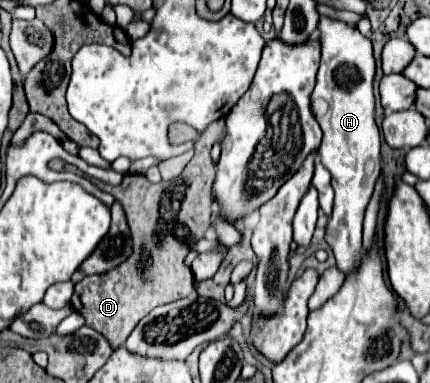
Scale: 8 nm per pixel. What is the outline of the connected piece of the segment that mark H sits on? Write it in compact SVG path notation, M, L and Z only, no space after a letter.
M320 18L318 30L322 60L312 92L312 112L324 132L320 156L332 174L332 188L336 192L334 210L326 224L326 242L336 256L338 268L348 274L360 260L364 210L380 176L380 128L374 120L376 58L372 42L352 24Z

